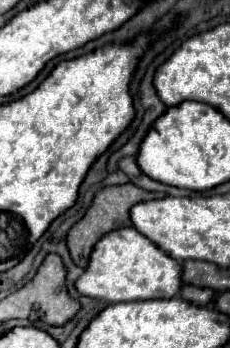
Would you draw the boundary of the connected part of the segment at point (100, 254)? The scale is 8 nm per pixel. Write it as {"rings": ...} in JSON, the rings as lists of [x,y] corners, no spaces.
{"rings":[[[133,227],[115,229],[93,249],[85,273],[77,281],[77,291],[107,303],[139,301],[155,297],[177,297],[183,287],[183,265],[161,251],[153,241]]]}

